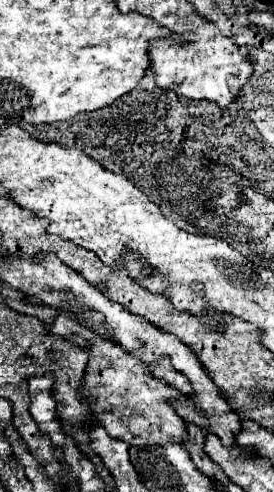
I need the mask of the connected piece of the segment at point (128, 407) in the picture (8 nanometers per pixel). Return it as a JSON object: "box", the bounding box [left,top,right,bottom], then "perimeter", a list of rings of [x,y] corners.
{"box":[47,313,187,445],"perimeter":[[[59,313],[53,319],[53,325],[47,329],[51,335],[69,339],[71,335],[79,335],[87,341],[89,361],[85,365],[85,389],[89,393],[91,409],[103,419],[103,427],[113,439],[121,439],[129,443],[129,433],[135,433],[143,445],[161,445],[167,441],[185,441],[187,431],[183,419],[175,413],[173,401],[179,401],[181,391],[165,383],[163,379],[153,377],[139,359],[131,353],[123,353],[119,345],[109,343],[107,339],[93,333],[79,321],[69,315]]]}

